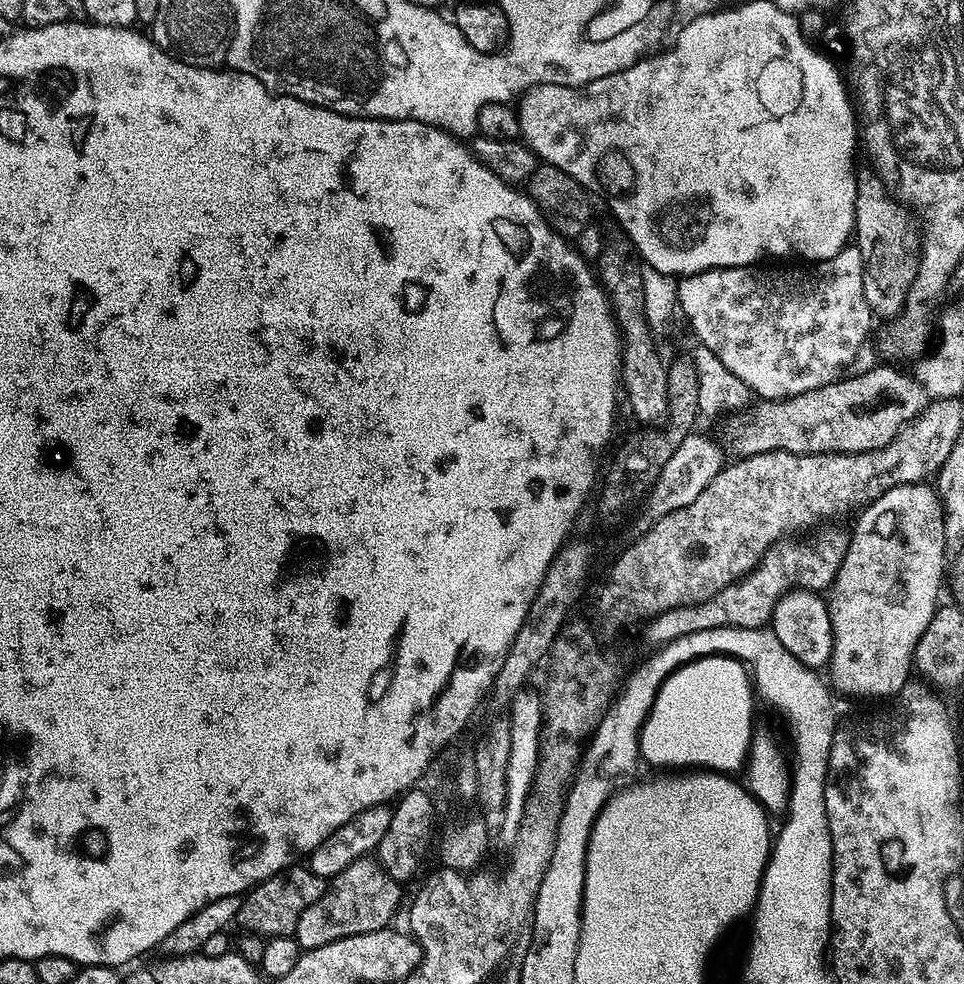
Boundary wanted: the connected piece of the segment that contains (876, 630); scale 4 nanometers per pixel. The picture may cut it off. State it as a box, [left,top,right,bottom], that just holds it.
[826,482,946,698]

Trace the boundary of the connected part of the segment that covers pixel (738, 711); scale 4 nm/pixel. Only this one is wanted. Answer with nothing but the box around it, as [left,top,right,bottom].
[640,657,754,774]

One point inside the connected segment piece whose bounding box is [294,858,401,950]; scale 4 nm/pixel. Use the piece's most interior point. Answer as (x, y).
(363, 898)

